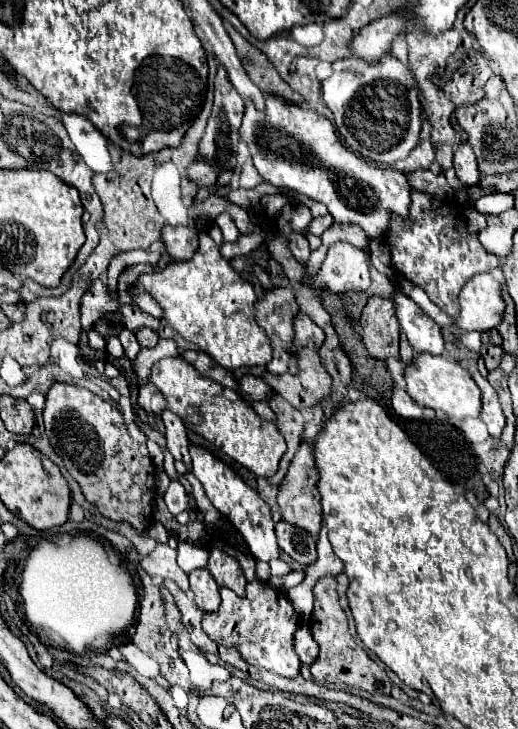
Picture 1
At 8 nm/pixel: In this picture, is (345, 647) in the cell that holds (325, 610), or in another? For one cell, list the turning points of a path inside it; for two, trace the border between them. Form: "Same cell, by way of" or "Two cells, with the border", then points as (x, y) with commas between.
Same cell, by way of (342, 625)

